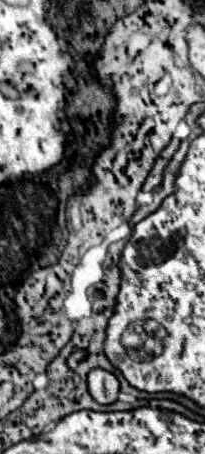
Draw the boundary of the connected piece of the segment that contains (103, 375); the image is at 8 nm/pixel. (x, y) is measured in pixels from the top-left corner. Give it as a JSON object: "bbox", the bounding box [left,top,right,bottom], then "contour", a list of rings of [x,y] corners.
{"bbox":[87,369,119,405],"contour":[[[91,369],[87,375],[87,387],[91,397],[101,403],[101,405],[109,405],[117,399],[119,393],[119,381],[113,373],[107,373],[103,369]]]}

